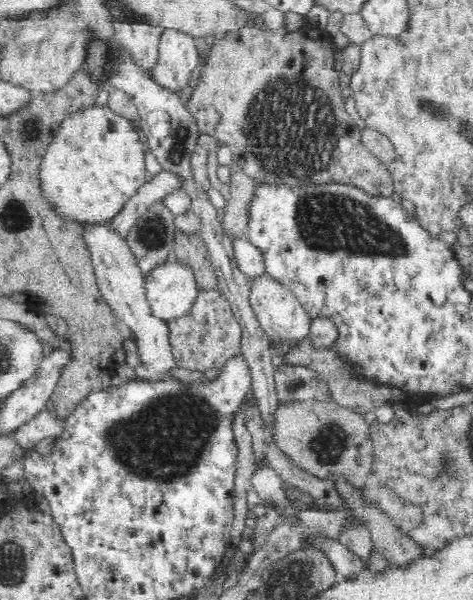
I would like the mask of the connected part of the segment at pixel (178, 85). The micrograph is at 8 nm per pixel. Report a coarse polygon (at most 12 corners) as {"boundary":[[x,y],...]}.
{"boundary":[[164,29],[152,78],[173,92],[194,81],[195,38]]}

